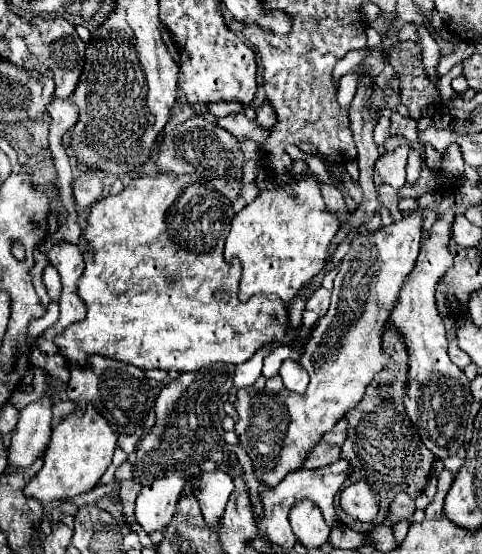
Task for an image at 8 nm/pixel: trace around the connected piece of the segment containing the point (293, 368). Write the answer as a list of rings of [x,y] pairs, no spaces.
[[[285,359],[281,369],[279,369],[279,375],[283,377],[283,383],[289,391],[297,391],[297,393],[303,393],[309,385],[309,377],[307,377],[307,371],[293,359]]]

